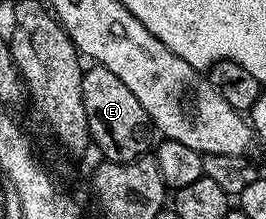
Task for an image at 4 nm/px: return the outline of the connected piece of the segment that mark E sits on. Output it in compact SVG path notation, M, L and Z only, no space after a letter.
M93 64L84 69L82 79L82 99L88 116L88 136L93 146L97 145L109 161L134 161L145 156L144 153L153 148L152 133L154 126L150 115L146 115L146 107L134 99L134 95L114 75L114 71L106 71L106 67Z

